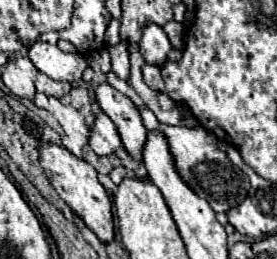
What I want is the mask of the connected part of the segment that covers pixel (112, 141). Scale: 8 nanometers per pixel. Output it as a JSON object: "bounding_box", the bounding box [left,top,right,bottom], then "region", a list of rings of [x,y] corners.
{"bounding_box":[90,113,122,157],"region":[[[98,113],[98,119],[90,131],[90,147],[98,157],[112,155],[122,147],[122,141],[114,123],[104,113]]]}

